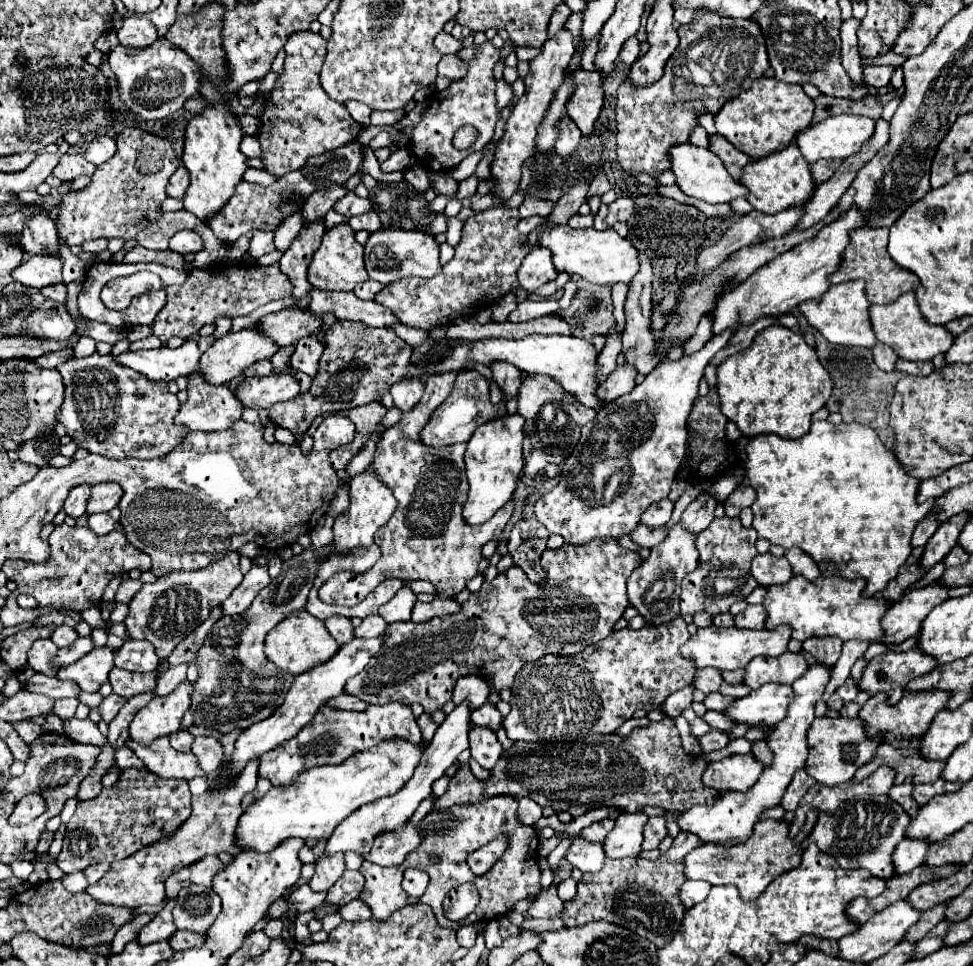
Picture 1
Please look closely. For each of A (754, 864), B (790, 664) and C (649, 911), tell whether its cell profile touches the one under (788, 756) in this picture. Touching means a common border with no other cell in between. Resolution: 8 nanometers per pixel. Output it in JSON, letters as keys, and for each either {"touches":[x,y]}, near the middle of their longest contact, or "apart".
{"A":{"touches":[736,843]},"B":{"touches":[800,676]},"C":{"touches":[692,834]}}

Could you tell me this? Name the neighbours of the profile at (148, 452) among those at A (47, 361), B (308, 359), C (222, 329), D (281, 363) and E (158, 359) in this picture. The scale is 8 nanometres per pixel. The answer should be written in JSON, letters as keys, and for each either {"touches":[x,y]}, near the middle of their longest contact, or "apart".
{"A":{"touches":[64,362]},"B":"apart","C":"apart","D":"apart","E":{"touches":[137,372]}}

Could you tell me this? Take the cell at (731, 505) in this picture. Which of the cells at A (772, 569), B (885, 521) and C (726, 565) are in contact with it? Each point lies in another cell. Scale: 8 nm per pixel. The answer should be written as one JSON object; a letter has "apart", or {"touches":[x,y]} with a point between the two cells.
{"A":"apart","B":{"touches":[754,492]},"C":{"touches":[732,516]}}

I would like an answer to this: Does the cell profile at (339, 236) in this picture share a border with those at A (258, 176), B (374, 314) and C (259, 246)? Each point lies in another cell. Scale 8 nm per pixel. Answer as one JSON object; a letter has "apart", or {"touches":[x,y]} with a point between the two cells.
{"A":"apart","B":{"touches":[333,290]},"C":"apart"}

